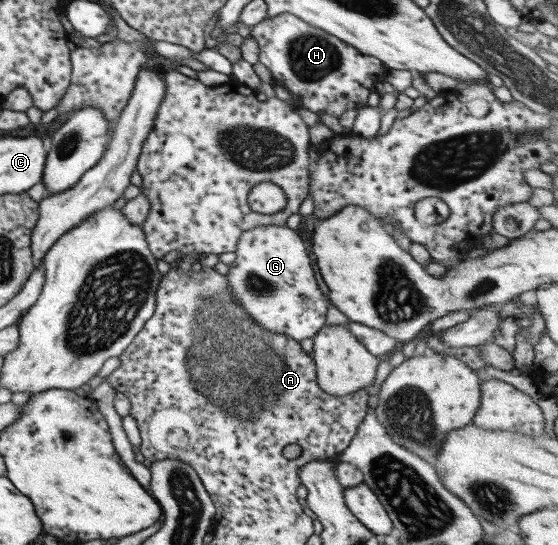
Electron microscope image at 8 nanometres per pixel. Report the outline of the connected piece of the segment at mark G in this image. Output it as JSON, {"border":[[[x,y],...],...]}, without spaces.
{"border":[[[259,226],[242,231],[235,248],[235,259],[227,265],[226,286],[259,326],[298,342],[321,329],[328,297],[321,293],[304,241],[287,226]]]}

